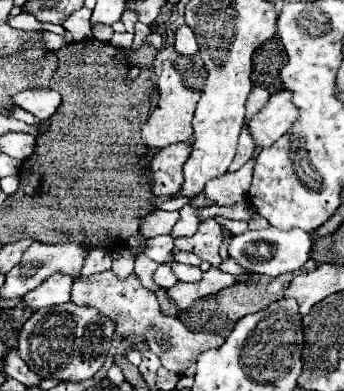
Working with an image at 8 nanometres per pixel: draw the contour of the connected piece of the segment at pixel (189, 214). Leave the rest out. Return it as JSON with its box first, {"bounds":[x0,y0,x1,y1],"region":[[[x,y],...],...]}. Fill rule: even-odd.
{"bounds":[172,205,198,237],"region":[[[186,205],[184,209],[180,209],[180,221],[174,225],[174,229],[172,229],[172,237],[190,237],[190,235],[194,235],[196,233],[196,229],[198,229],[198,217],[196,217],[196,213],[198,213],[198,209],[196,207],[190,207],[190,205]]]}

